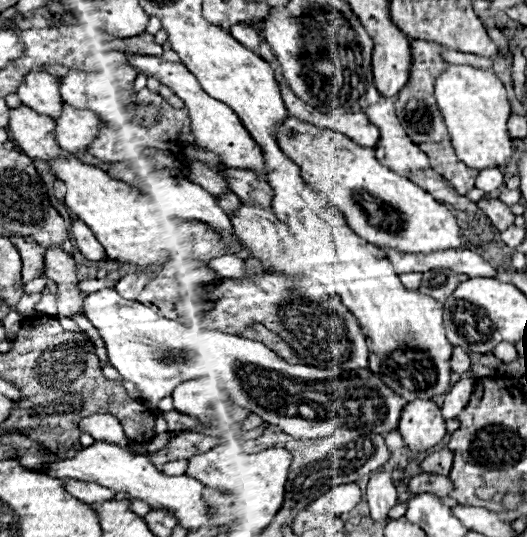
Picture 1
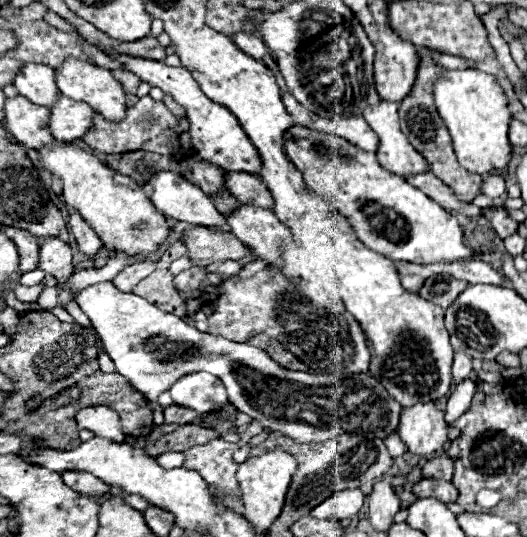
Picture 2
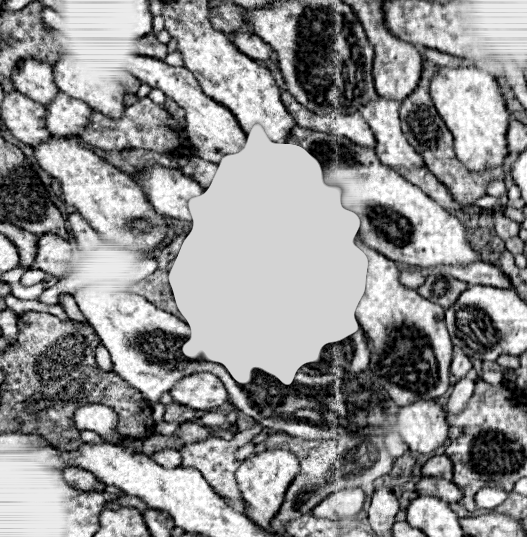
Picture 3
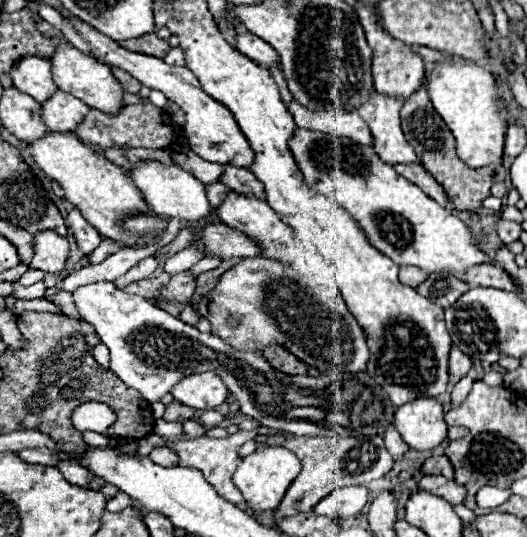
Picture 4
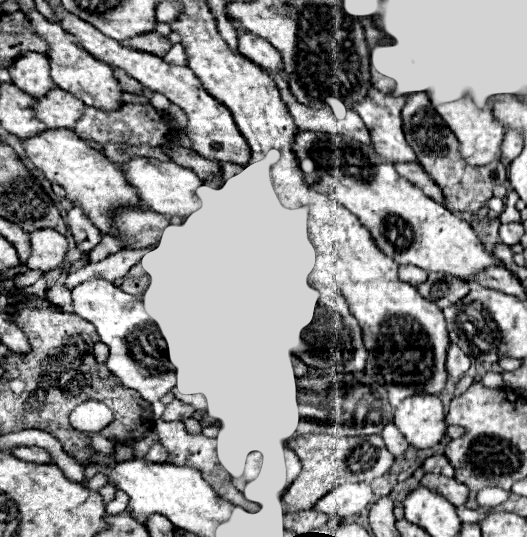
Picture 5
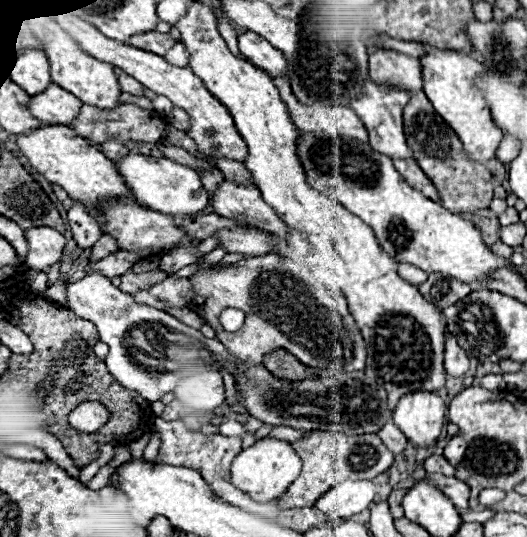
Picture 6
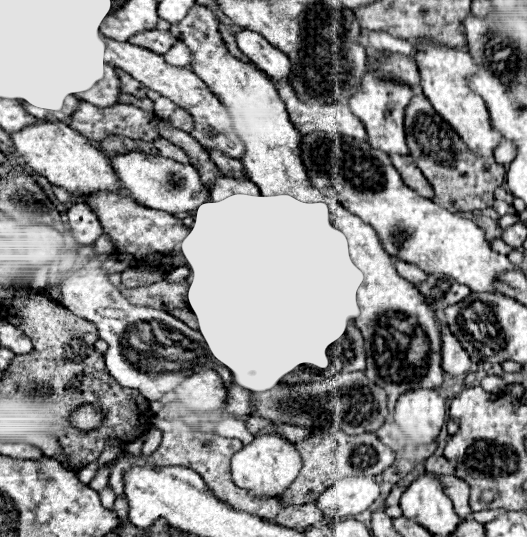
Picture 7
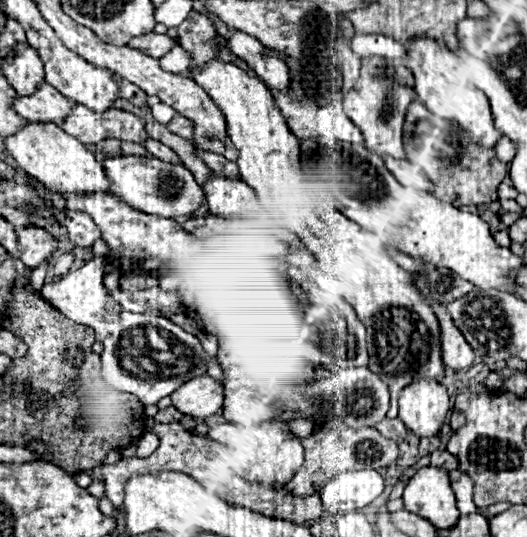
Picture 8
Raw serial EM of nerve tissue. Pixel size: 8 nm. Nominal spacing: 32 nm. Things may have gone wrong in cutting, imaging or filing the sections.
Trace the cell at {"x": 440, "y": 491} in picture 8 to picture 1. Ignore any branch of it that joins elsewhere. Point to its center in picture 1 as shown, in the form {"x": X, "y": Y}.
{"x": 446, "y": 533}

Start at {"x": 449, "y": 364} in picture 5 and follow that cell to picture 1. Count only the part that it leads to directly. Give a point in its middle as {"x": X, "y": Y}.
{"x": 461, "y": 363}

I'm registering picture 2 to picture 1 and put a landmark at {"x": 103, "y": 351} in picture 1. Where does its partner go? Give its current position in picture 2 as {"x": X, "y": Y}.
{"x": 101, "y": 345}

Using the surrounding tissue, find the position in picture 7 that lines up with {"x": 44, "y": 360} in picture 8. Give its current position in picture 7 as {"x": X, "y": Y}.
{"x": 47, "y": 355}

